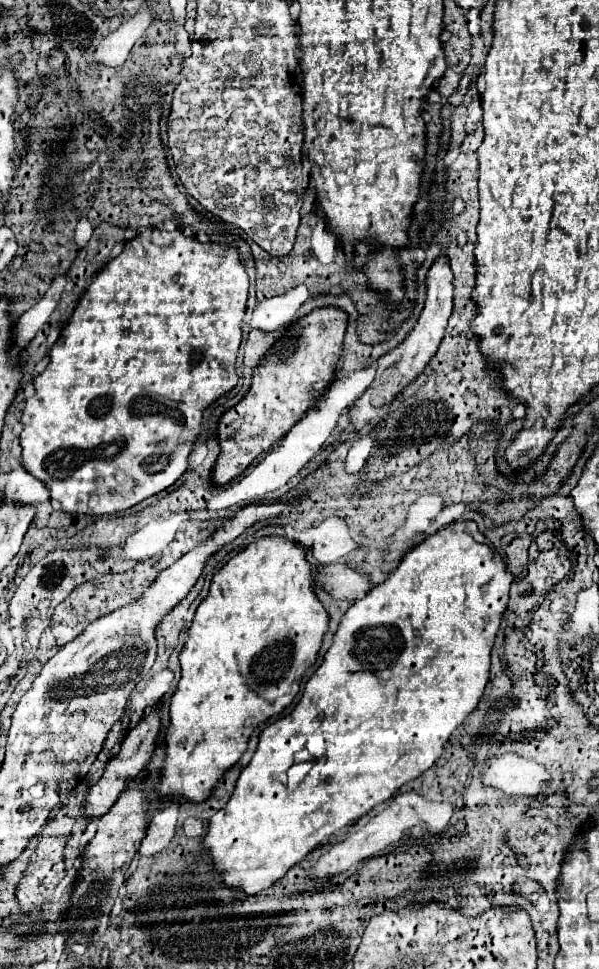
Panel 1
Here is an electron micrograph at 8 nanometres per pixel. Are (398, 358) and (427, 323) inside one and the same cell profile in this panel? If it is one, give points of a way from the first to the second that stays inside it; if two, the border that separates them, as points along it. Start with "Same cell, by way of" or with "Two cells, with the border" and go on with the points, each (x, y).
Same cell, by way of (397, 355)

